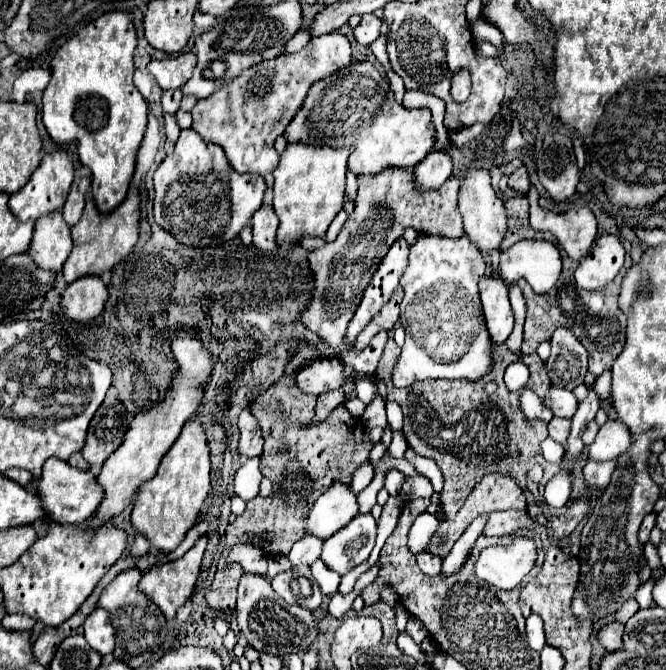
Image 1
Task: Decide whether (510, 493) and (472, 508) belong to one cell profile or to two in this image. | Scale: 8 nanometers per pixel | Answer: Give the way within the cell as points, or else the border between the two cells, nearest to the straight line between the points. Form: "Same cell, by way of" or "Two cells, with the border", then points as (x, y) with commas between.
Same cell, by way of (485, 500)

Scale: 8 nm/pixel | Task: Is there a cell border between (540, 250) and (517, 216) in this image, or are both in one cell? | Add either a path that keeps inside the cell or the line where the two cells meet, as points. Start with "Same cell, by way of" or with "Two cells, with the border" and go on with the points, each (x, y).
Two cells, with the border (502, 249), (507, 249), (507, 247), (513, 246), (514, 244), (516, 244), (516, 242), (519, 242), (520, 240), (530, 238), (544, 239), (552, 242)

